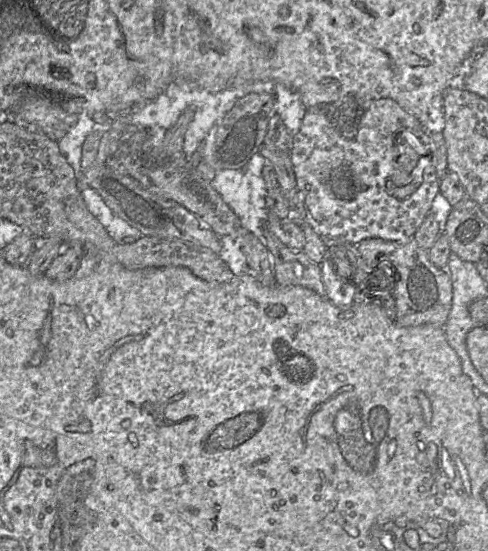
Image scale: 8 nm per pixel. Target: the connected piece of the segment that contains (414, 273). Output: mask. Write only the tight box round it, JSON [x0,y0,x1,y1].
[357,238,452,327]

